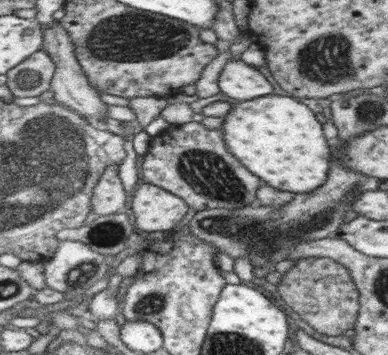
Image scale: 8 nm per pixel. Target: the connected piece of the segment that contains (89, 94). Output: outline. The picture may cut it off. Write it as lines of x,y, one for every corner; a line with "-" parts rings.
51,21
51,25
47,29
43,29
43,37
46,43
42,50
50,56
54,63
54,73
48,91
53,93
53,98
58,104
76,112
82,119
91,120
95,123
103,122
106,119
104,112
108,105
105,105
96,90
88,85
86,76
82,73
74,57
74,49
70,44
67,33
65,33
65,29
61,27
58,21

